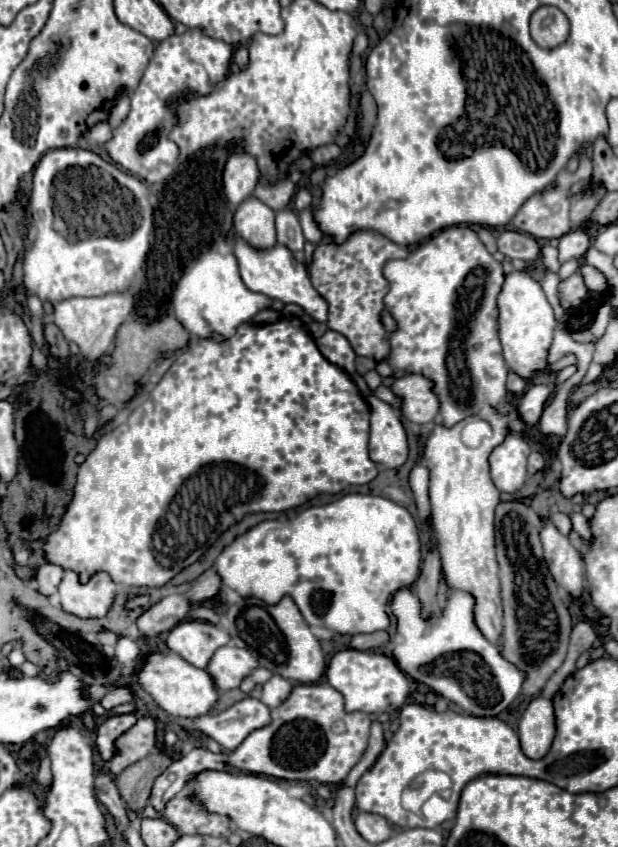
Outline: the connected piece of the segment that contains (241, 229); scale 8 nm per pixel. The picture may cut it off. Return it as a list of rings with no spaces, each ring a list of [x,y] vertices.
[[[250,196],[234,212],[234,230],[236,234],[244,234],[252,246],[274,246],[274,210],[268,208],[262,200]]]

